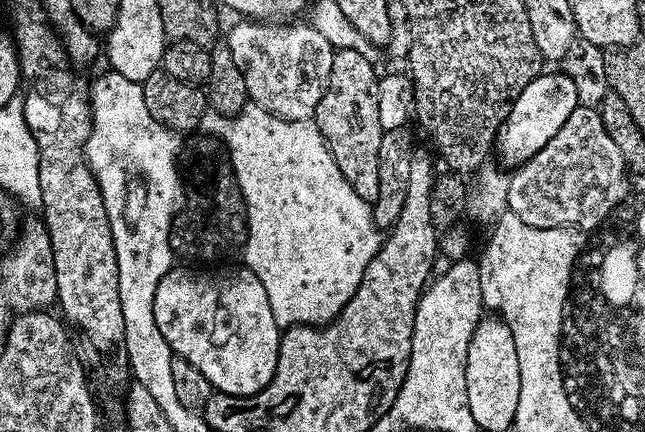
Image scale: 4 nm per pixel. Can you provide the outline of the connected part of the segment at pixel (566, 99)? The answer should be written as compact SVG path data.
M561 70L545 71L536 76L534 82L522 90L522 94L518 94L497 135L495 151L498 156L500 152L501 158L511 166L525 164L531 156L538 154L538 150L542 150L542 146L546 146L546 142L550 142L550 138L554 138L554 134L558 134L558 130L562 130L562 126L566 126L566 118L574 114L578 105L578 92L573 80Z

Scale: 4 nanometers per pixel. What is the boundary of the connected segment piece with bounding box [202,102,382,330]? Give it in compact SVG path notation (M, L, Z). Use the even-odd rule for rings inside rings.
M249 102L237 116L209 111L202 124L207 131L223 136L232 147L240 182L251 204L252 237L246 266L262 282L277 326L281 330L295 324L323 326L335 320L354 296L354 290L358 290L366 266L382 243L381 229L376 227L372 216L372 204L358 198L354 186L346 182L312 120L283 120Z

